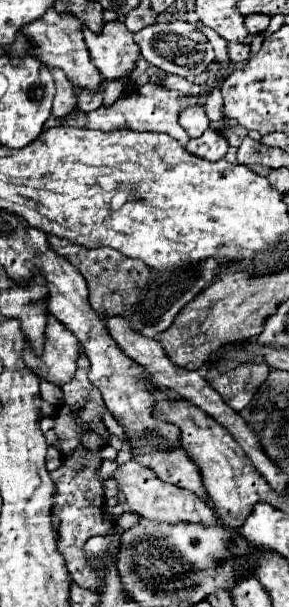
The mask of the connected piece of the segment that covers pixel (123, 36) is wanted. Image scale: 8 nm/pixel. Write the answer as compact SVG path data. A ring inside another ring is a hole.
M106 22L100 34L94 34L84 26L82 34L90 50L90 58L104 78L114 80L132 72L140 52L124 22Z

